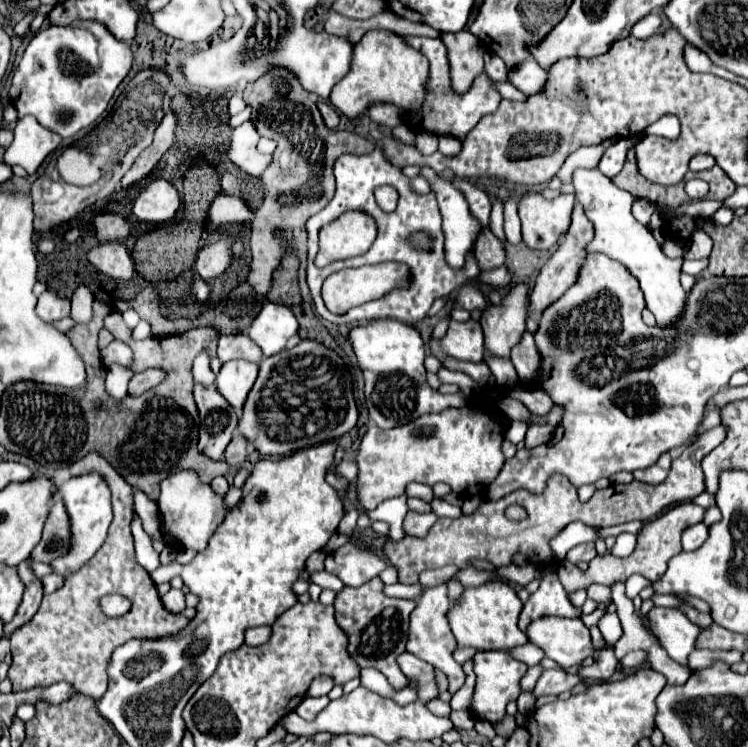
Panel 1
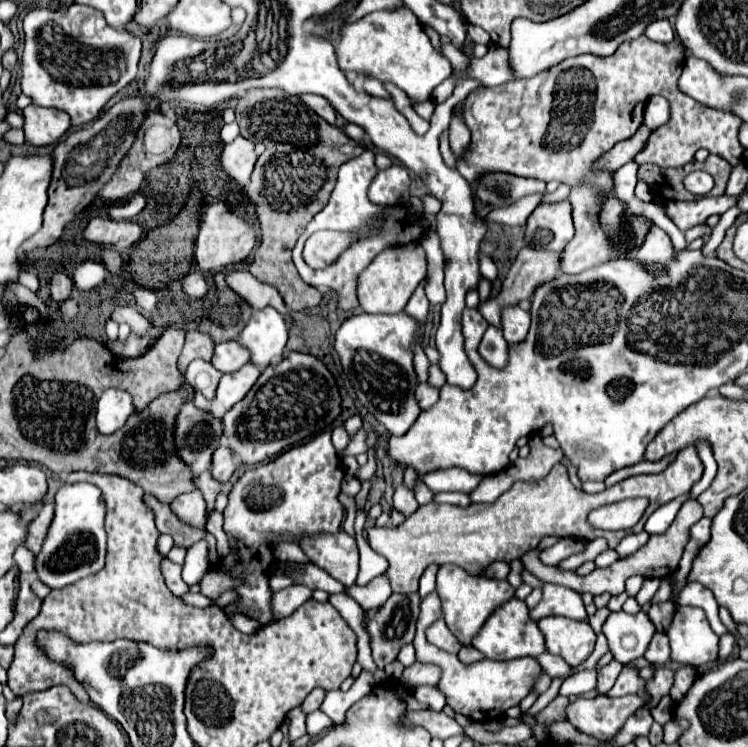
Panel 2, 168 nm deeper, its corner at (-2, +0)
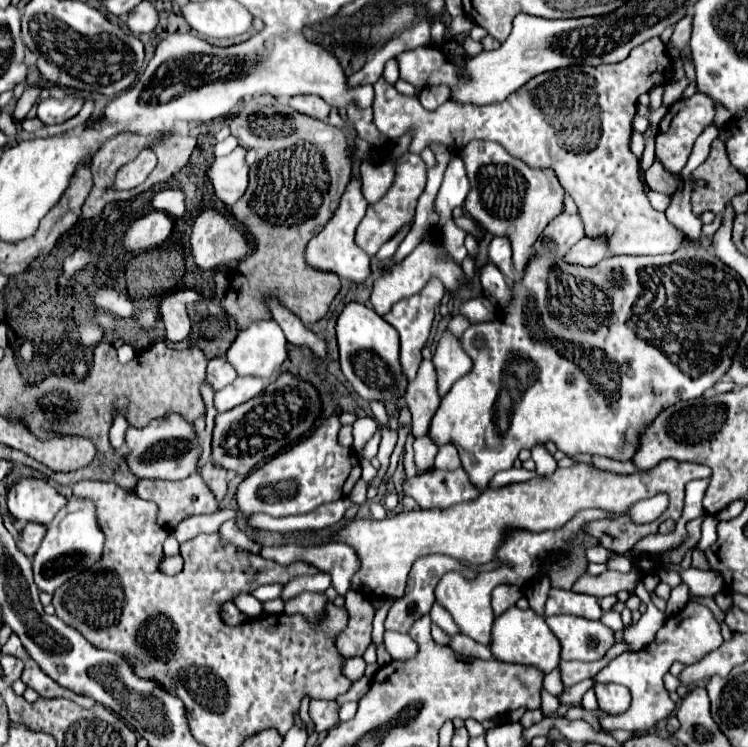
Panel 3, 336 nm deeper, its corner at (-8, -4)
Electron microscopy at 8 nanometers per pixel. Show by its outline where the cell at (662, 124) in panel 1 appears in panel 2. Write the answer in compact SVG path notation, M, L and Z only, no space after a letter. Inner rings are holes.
M652 98L646 104L646 118L644 124L650 130L656 130L658 126L664 126L666 122L670 122L670 106L666 102L666 98Z

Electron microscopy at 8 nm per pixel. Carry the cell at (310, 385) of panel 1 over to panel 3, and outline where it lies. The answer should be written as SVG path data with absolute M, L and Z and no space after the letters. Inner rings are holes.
M280 374L262 394L216 416L212 432L212 464L236 474L248 474L260 460L270 458L296 444L320 416L320 396L316 388L292 374Z

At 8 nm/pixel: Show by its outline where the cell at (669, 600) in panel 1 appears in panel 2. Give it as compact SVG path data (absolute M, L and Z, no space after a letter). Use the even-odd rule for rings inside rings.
M692 582L692 584L684 586L684 588L678 592L674 604L678 604L678 606L696 606L696 608L702 608L702 610L706 612L706 616L708 616L708 622L710 622L712 630L714 630L718 636L730 634L730 630L720 622L718 610L714 610L714 608L718 606L718 604L716 604L716 598L714 598L714 594L712 594L706 586L698 584L698 582Z

